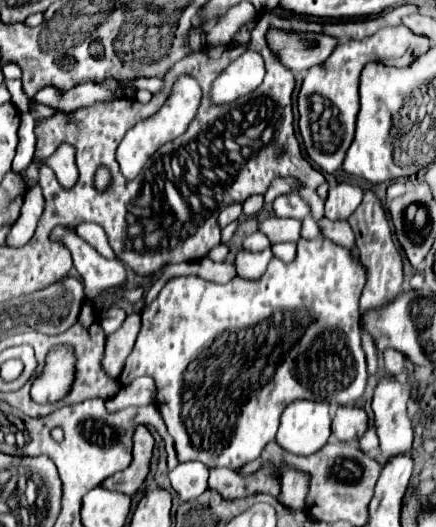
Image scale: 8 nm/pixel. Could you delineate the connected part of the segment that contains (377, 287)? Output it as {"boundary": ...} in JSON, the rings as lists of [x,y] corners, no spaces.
{"boundary":[[[371,190],[365,192],[361,206],[351,214],[351,218],[347,222],[349,222],[351,230],[355,232],[355,246],[361,254],[361,262],[367,268],[367,284],[365,284],[361,300],[359,300],[359,314],[363,318],[363,312],[369,312],[371,308],[379,308],[379,304],[387,304],[387,300],[391,300],[391,296],[399,296],[401,282],[403,282],[403,264],[401,264],[401,256],[393,244],[391,226],[387,222],[385,210],[381,208],[381,202],[377,200],[377,196]]]}

